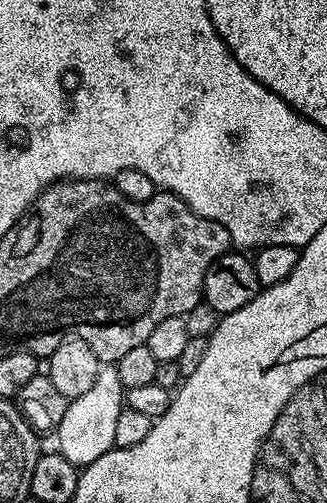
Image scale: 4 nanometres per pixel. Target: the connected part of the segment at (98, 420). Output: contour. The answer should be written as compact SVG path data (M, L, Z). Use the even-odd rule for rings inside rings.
M103 365L100 373L96 373L95 383L83 395L70 400L64 413L64 421L60 421L56 432L57 450L79 469L96 461L96 457L104 457L104 453L115 448L116 417L120 417L123 406L124 388L118 368L114 365Z

